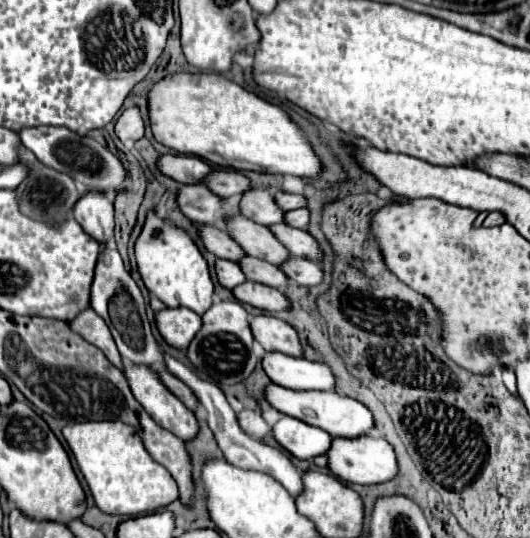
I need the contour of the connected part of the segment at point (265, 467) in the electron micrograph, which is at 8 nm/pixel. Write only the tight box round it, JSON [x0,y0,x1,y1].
[166,354,302,498]

